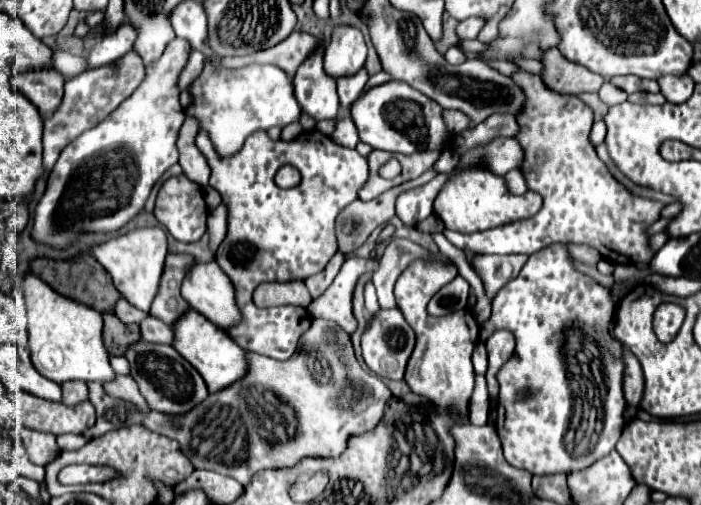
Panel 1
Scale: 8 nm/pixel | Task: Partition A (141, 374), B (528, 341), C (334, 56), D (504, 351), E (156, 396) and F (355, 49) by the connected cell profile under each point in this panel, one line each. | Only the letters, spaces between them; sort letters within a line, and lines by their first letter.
A E
B
C F
D

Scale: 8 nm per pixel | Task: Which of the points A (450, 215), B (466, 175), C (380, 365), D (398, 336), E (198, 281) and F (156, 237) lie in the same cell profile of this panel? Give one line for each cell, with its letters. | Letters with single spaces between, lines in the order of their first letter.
A B
C D
E
F

